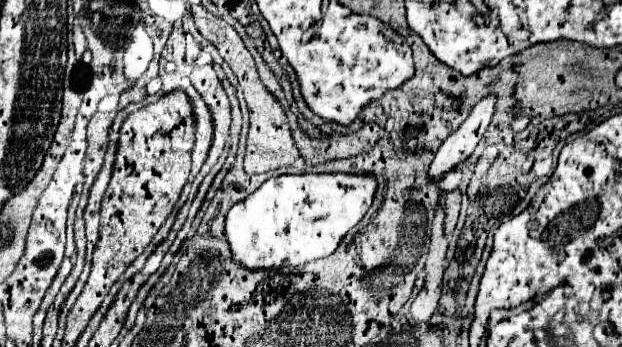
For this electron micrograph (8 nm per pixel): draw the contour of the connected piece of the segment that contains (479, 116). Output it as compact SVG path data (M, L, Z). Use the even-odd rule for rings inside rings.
M494 94L480 100L470 112L470 116L462 122L462 126L442 142L442 146L436 152L436 158L430 164L430 178L434 180L442 178L446 172L454 170L474 152L492 120L494 102L496 102Z

